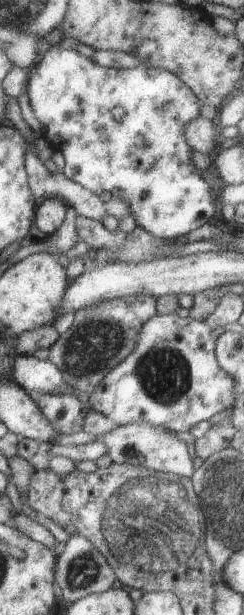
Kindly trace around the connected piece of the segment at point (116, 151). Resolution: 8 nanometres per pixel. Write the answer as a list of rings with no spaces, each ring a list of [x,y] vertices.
[[[56,44],[31,70],[27,95],[34,116],[47,132],[61,138],[59,151],[66,160],[63,174],[90,192],[111,192],[131,204],[136,222],[158,238],[185,237],[206,226],[219,212],[219,196],[203,178],[193,162],[193,148],[185,136],[185,126],[201,116],[196,93],[176,73],[141,63],[133,69],[103,67],[81,55],[77,48],[65,49]]]

